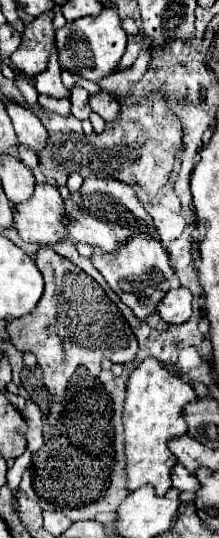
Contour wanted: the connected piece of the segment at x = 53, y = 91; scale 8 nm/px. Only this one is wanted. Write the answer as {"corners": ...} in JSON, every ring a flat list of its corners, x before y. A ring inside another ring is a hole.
{"corners":[[52,48,46,72,36,76,36,90,38,90,38,94,48,94,52,98,68,98,70,90,64,88,64,84,60,80,60,64,58,64,56,48]]}

